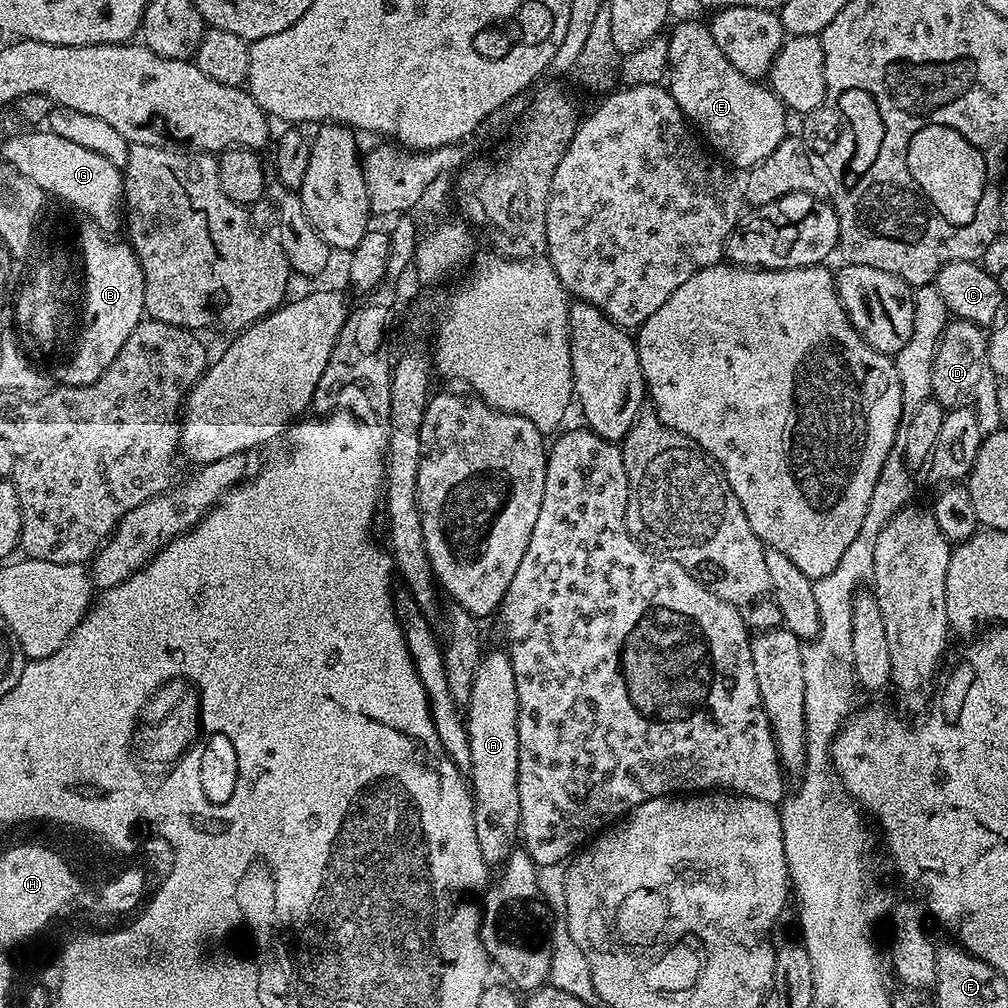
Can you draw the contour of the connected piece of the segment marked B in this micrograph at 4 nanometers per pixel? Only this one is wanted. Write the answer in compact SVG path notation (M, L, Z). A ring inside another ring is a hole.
M92 222L89 223L89 232L84 233L84 251L81 255L84 260L84 264L82 263L82 270L85 274L83 282L87 285L88 293L87 332L84 332L85 344L80 348L80 354L75 363L66 372L66 376L64 376L64 372L60 372L60 376L64 378L64 386L93 384L108 369L110 362L114 362L114 358L118 358L118 350L122 350L122 346L126 346L126 338L130 338L130 334L134 334L134 326L138 326L140 321L145 319L144 275L140 260L132 251L131 243L119 244L114 239L116 238L109 238L101 232Z

